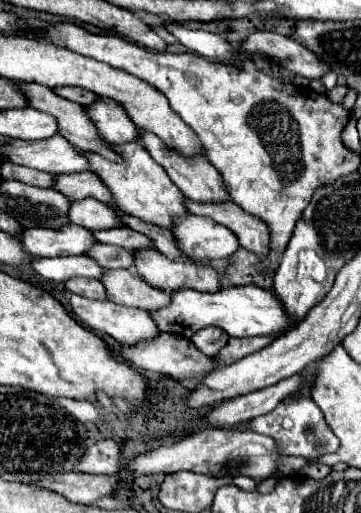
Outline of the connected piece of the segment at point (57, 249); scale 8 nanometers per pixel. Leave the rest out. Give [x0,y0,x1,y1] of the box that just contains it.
[17,225,95,257]

